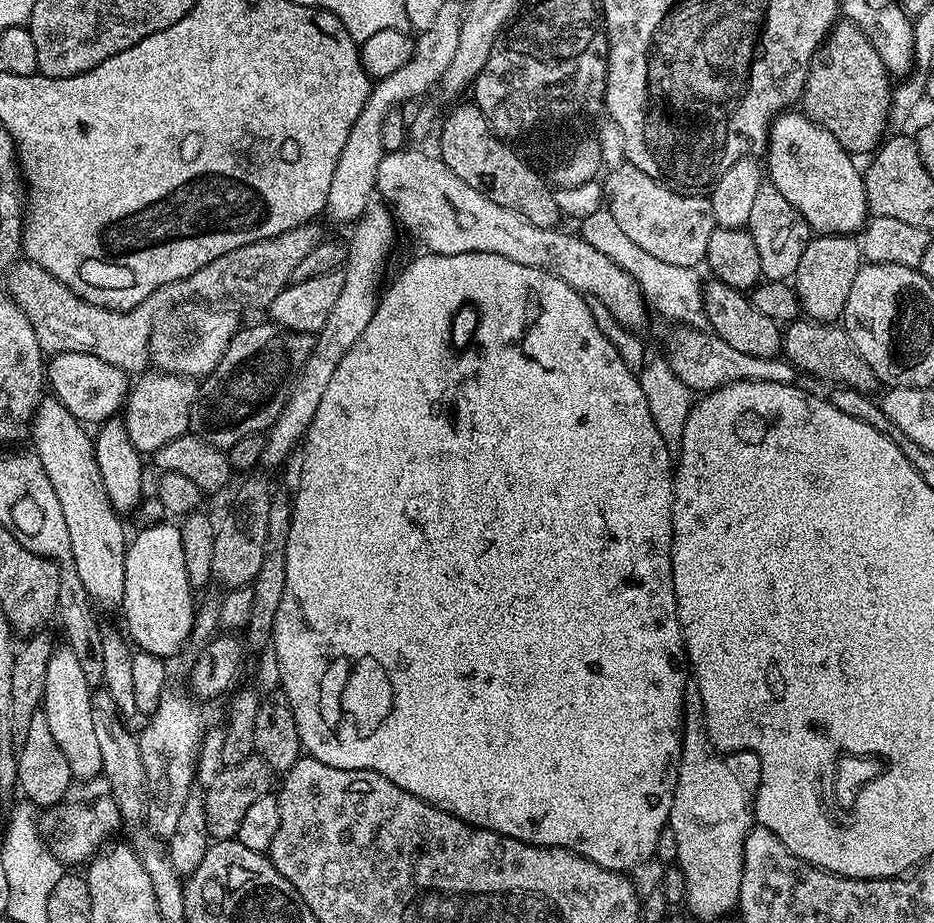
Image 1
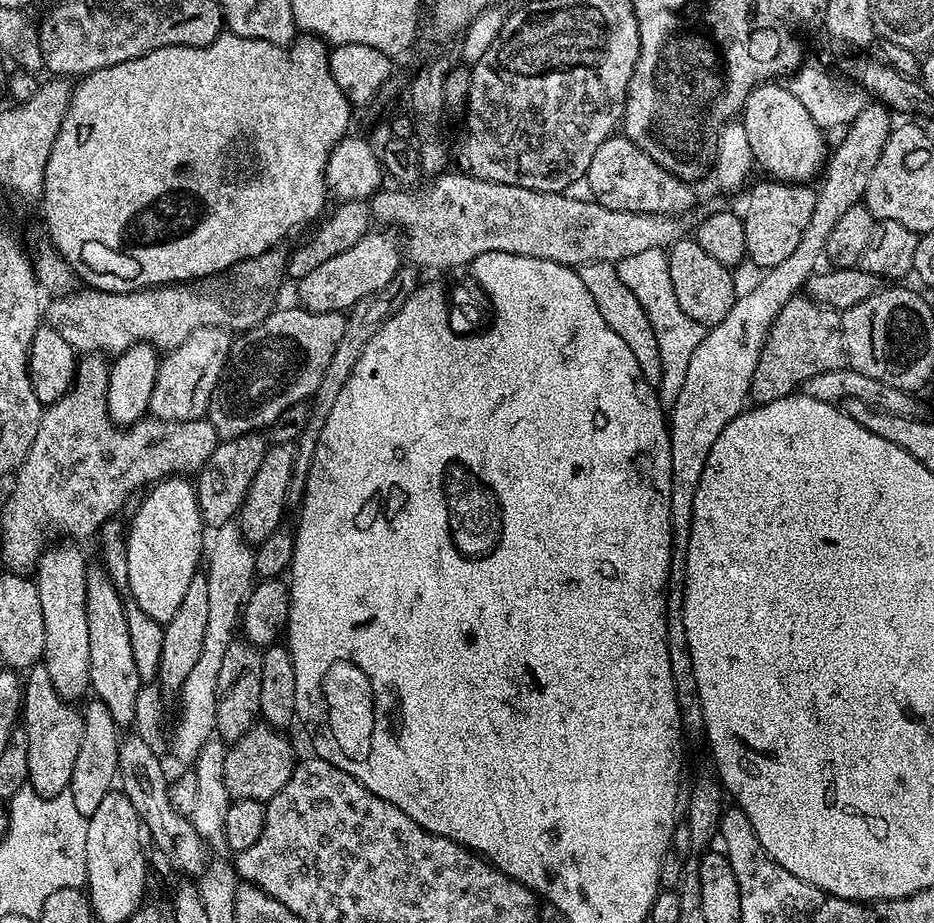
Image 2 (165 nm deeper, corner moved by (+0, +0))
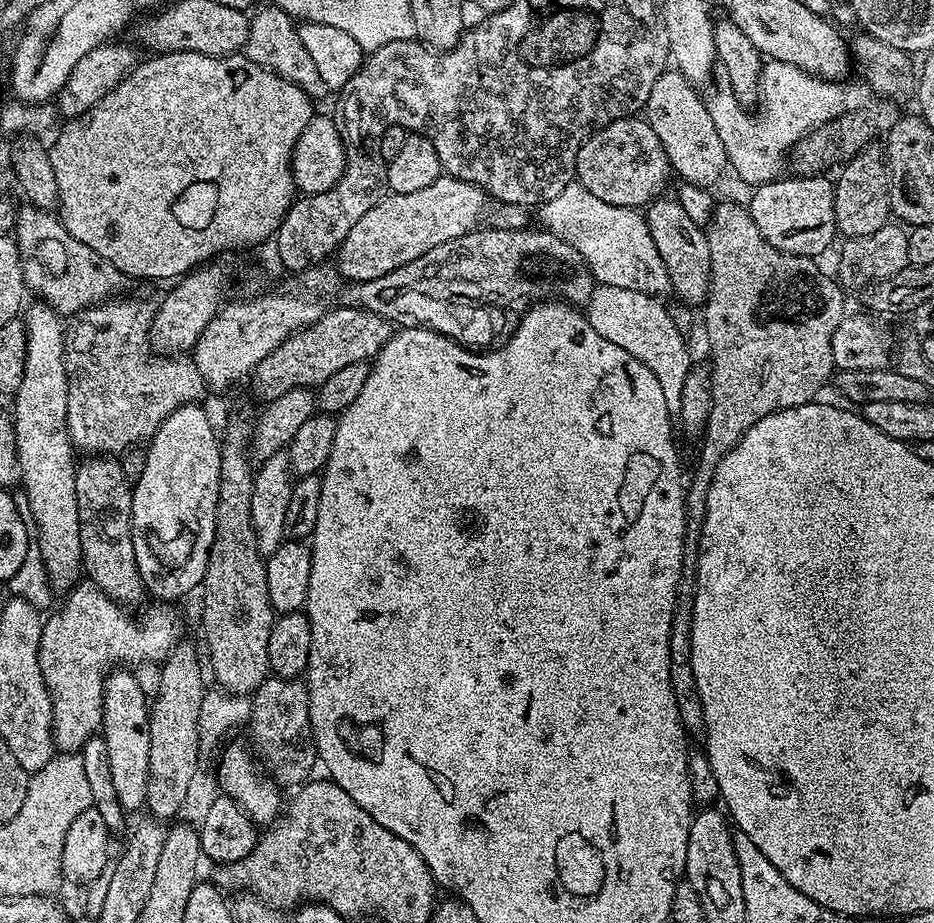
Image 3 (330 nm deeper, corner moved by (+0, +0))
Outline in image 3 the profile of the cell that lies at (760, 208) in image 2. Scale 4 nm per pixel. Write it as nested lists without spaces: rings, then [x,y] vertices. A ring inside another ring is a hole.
[[[789,175],[789,180],[777,178],[761,184],[755,189],[752,201],[747,201],[748,213],[754,218],[754,226],[762,230],[762,238],[770,242],[779,252],[789,252],[795,256],[820,258],[820,255],[832,244],[832,239],[837,239],[836,219],[834,218],[834,194],[836,193],[833,181],[827,180],[827,175],[802,176]]]

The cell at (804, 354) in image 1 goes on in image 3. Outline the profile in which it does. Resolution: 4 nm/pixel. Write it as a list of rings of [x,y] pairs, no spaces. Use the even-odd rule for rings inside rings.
[[[721,199],[719,203],[717,203],[716,207],[712,210],[712,215],[706,225],[706,235],[708,237],[708,246],[710,250],[710,290],[708,291],[708,297],[704,299],[704,303],[702,305],[702,311],[704,311],[704,332],[708,335],[708,348],[712,351],[712,368],[710,367],[710,387],[712,390],[712,402],[710,404],[710,414],[707,415],[707,426],[705,426],[703,432],[701,433],[700,439],[702,442],[700,444],[700,452],[698,454],[698,460],[696,462],[696,466],[692,472],[691,478],[688,478],[685,495],[684,495],[684,523],[685,525],[692,525],[692,522],[697,527],[700,527],[705,524],[706,518],[706,499],[709,497],[710,486],[713,484],[713,476],[714,471],[718,468],[718,463],[722,462],[722,458],[726,456],[737,445],[737,443],[744,436],[746,430],[748,430],[751,426],[754,426],[754,423],[760,421],[764,417],[768,417],[770,414],[774,412],[778,412],[782,409],[793,408],[794,406],[802,406],[803,404],[813,403],[817,399],[816,396],[820,392],[820,387],[823,386],[824,383],[831,381],[834,376],[834,365],[832,363],[832,339],[834,338],[834,330],[838,330],[838,322],[842,322],[842,318],[846,315],[846,308],[844,308],[844,296],[846,296],[845,289],[841,288],[839,283],[831,275],[828,276],[823,272],[822,269],[819,268],[817,261],[815,259],[806,257],[806,256],[795,256],[794,254],[790,254],[789,252],[779,252],[777,248],[774,246],[770,246],[770,242],[766,242],[766,238],[762,238],[762,230],[758,230],[758,226],[754,226],[754,218],[748,213],[747,207],[743,203],[735,204],[732,200],[723,200]]]

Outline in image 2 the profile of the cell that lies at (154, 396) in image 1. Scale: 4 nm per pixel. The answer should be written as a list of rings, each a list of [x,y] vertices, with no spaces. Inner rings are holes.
[[[202,326],[194,330],[182,346],[171,349],[158,366],[158,378],[154,378],[154,390],[150,393],[149,413],[155,419],[170,422],[201,419],[208,411],[208,403],[232,351],[232,342],[233,337],[225,329]]]

